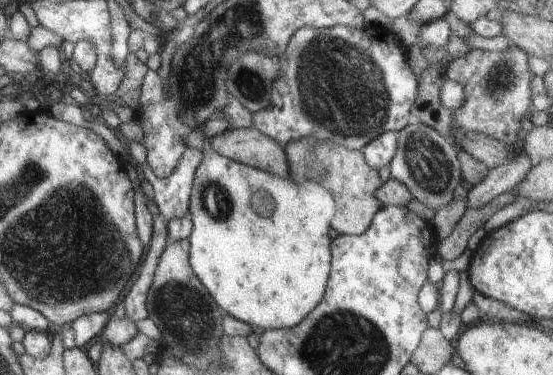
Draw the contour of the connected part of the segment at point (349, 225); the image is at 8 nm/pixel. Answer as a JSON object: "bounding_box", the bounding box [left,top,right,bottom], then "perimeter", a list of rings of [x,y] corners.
{"bounding_box":[284,137,413,235],"perimeter":[[[313,137],[292,141],[291,144],[284,145],[284,150],[288,155],[292,180],[315,180],[333,189],[335,210],[339,211],[339,215],[337,217],[331,215],[329,225],[339,235],[361,235],[372,227],[372,222],[382,207],[389,205],[407,207],[413,199],[407,185],[403,185],[401,181],[392,178],[387,182],[381,181],[378,171],[365,162],[361,150],[347,149],[343,145],[329,141],[317,141]]]}

